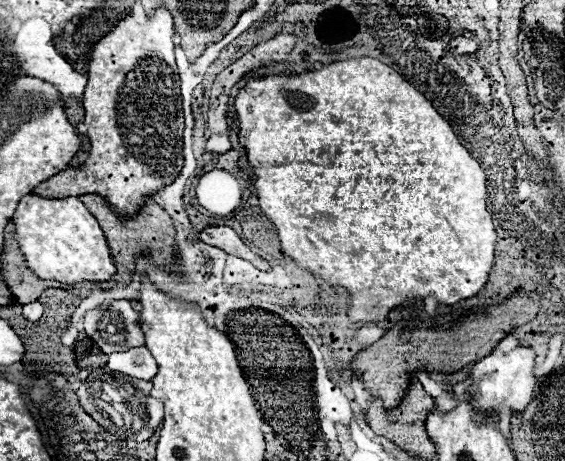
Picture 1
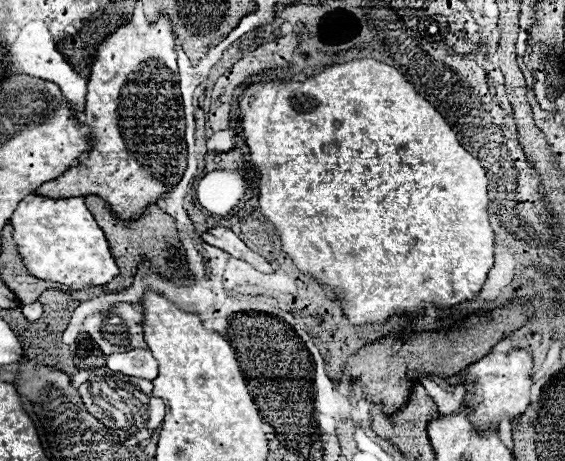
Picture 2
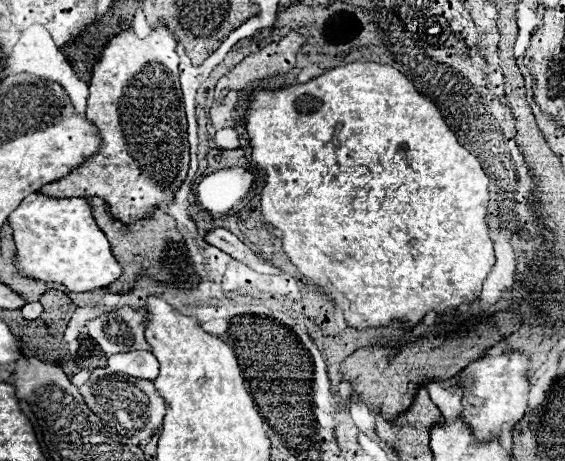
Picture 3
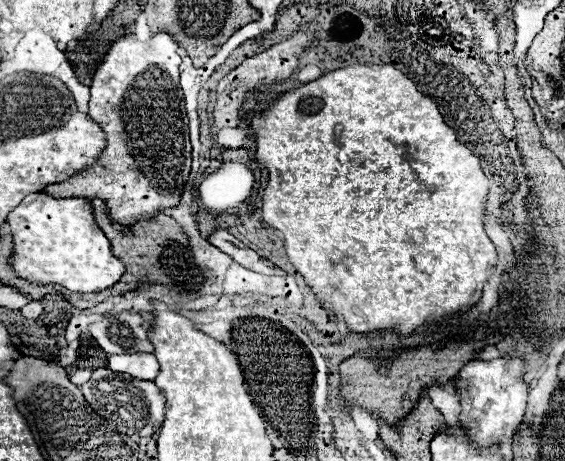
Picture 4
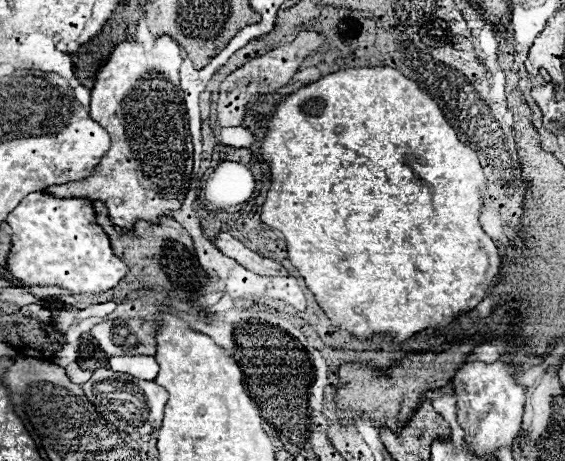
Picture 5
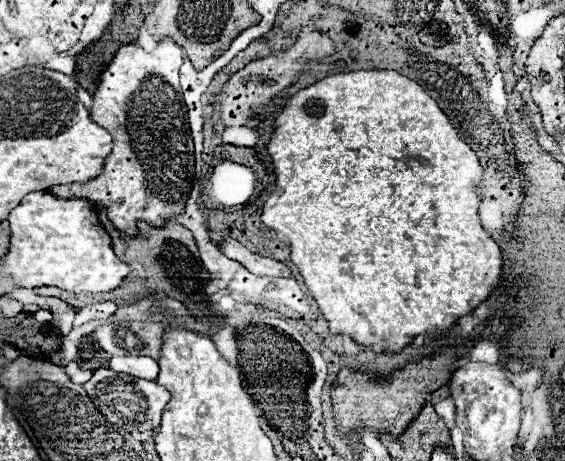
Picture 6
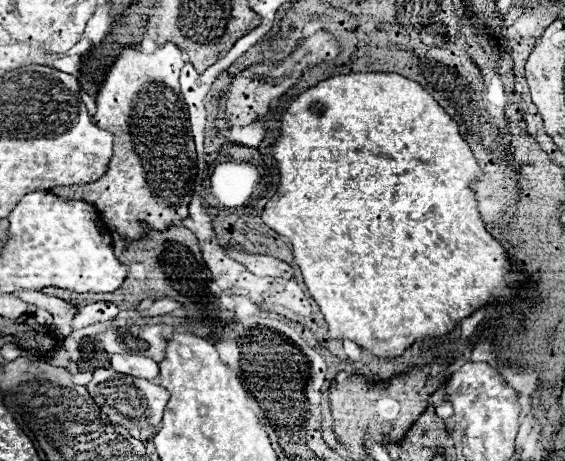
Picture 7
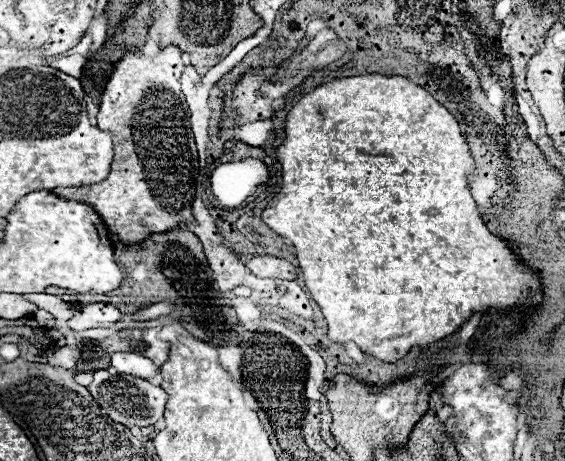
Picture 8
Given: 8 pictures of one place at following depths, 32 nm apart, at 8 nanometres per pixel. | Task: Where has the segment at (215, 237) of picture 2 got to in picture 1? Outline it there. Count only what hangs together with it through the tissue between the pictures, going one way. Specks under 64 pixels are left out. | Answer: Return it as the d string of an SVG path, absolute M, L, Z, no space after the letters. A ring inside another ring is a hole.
M206 226L202 232L200 232L200 240L204 244L210 244L210 246L216 246L228 254L234 254L238 258L244 258L252 264L256 264L258 268L262 270L268 270L268 264L266 260L262 260L260 256L256 256L254 252L250 252L250 248L238 238L238 234L230 228L230 226Z

